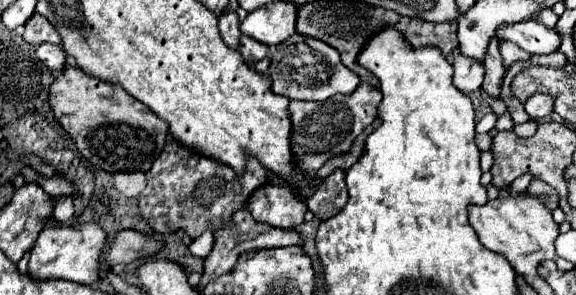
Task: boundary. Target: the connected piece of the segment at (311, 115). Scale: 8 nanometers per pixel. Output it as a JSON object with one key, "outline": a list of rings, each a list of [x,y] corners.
{"outline":[[[361,83],[351,95],[335,95],[327,101],[291,101],[291,145],[293,153],[297,155],[299,169],[309,175],[315,175],[315,171],[319,171],[329,157],[349,151],[355,137],[375,121],[379,101],[381,91],[371,87],[369,83]]]}

